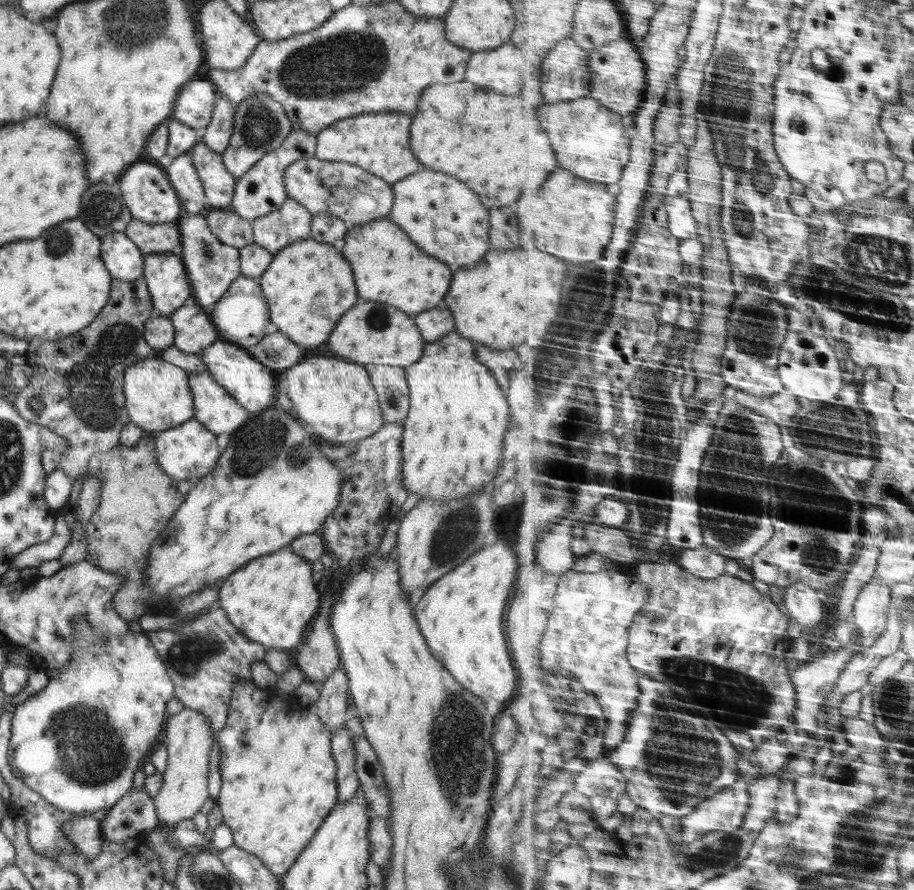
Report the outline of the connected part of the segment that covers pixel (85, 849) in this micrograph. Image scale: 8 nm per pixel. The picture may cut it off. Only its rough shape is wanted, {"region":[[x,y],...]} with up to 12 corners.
{"region":[[72,817],[63,832],[92,860],[101,853],[98,819]]}

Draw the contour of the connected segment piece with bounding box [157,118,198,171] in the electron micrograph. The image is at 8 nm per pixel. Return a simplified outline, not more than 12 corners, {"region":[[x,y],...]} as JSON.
{"region":[[168,120],[166,154],[158,159],[167,170],[177,156],[189,153],[198,140],[196,129]]}

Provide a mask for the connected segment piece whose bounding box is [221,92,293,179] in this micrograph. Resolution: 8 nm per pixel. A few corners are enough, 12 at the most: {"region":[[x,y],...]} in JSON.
{"region":[[257,92],[235,108],[221,154],[238,179],[293,131],[282,105]]}

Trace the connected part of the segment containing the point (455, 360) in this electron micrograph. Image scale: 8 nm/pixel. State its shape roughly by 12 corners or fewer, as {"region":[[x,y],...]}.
{"region":[[455,330],[405,368],[403,486],[489,487],[511,407]]}

